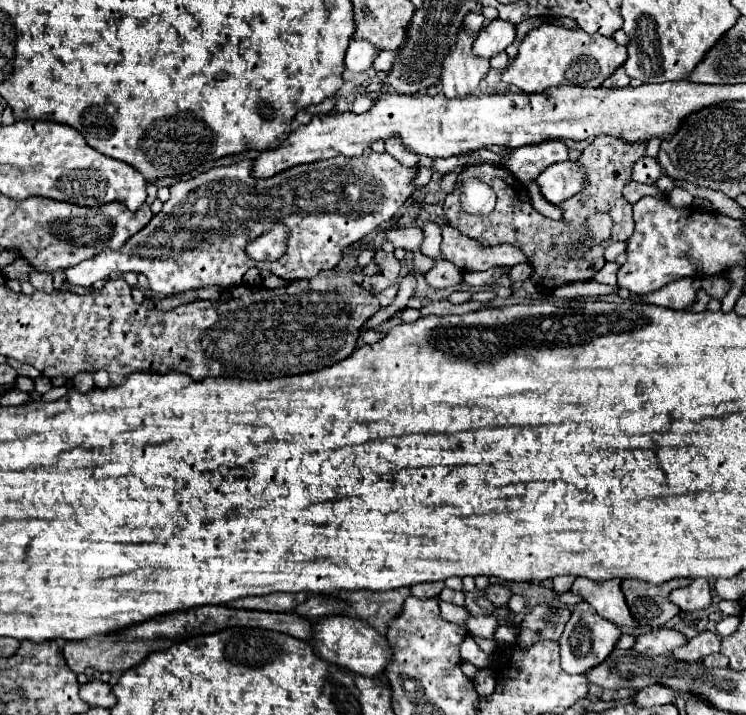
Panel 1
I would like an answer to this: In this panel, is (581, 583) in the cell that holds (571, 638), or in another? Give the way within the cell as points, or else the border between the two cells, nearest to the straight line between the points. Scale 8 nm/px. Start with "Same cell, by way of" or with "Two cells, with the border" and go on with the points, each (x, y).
Two cells, with the border (583, 602), (592, 605), (592, 607), (600, 614), (600, 617), (604, 617), (604, 619), (611, 621), (612, 623), (614, 623), (614, 625), (619, 626)

